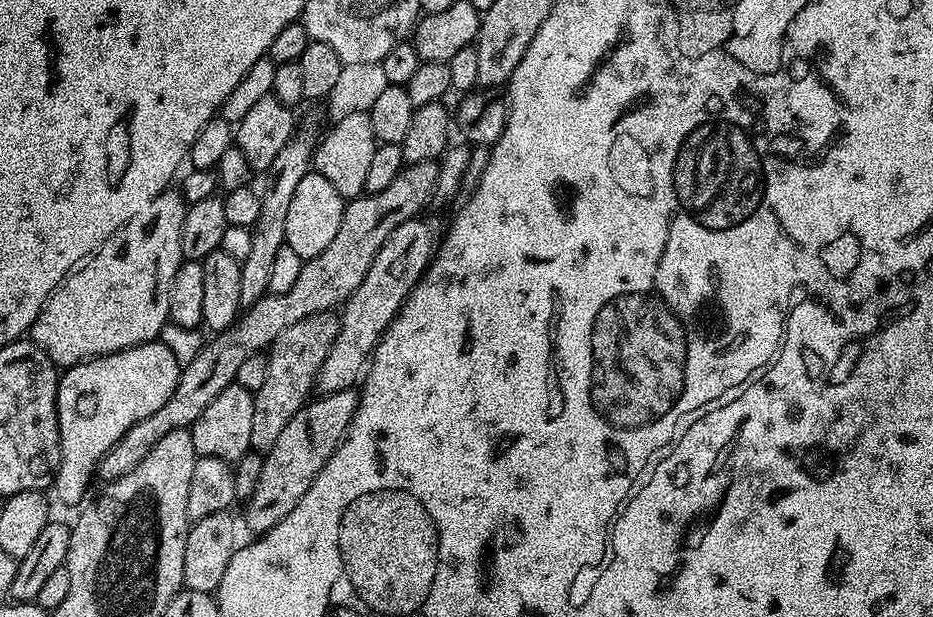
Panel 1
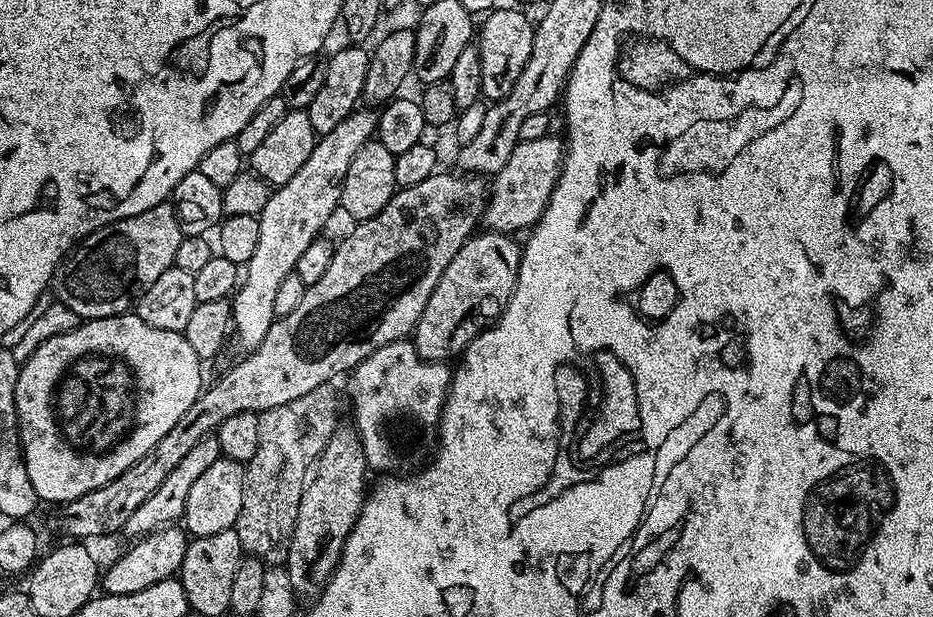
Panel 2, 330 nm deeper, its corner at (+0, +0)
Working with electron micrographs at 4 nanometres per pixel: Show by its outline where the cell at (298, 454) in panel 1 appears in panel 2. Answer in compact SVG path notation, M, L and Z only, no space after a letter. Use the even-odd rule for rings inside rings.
M480 230L472 235L450 258L450 266L442 270L422 318L418 318L414 343L423 360L451 361L459 357L468 344L485 328L496 323L516 289L522 251L507 232Z

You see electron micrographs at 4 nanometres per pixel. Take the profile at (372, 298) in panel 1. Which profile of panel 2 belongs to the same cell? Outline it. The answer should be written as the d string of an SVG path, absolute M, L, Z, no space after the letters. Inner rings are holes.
M555 134L521 140L516 144L514 154L510 154L506 166L502 166L502 170L495 173L493 180L496 181L491 181L488 204L484 208L483 227L493 232L517 234L516 232L523 233L531 229L532 225L540 221L560 177L565 147L565 141L561 137L559 140Z

